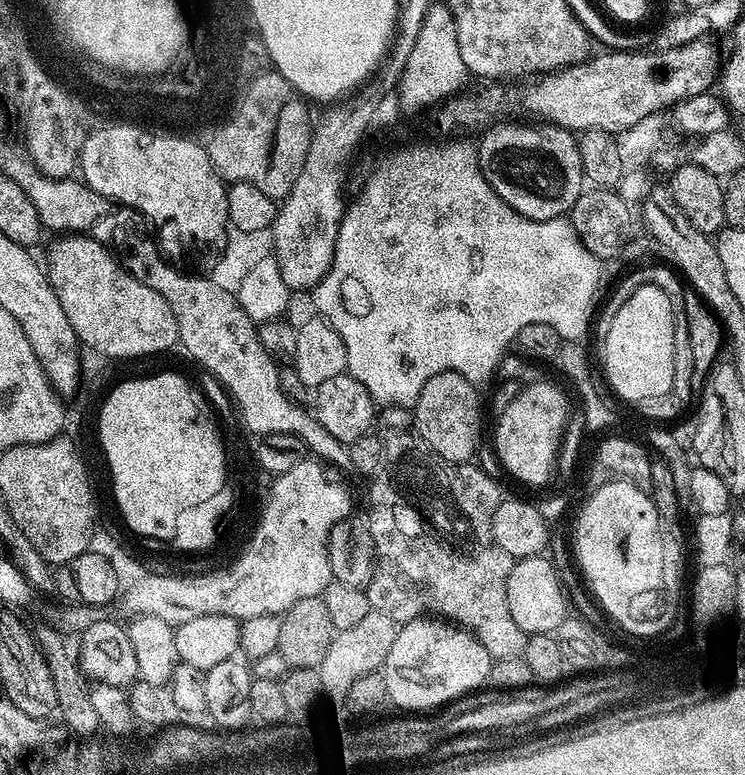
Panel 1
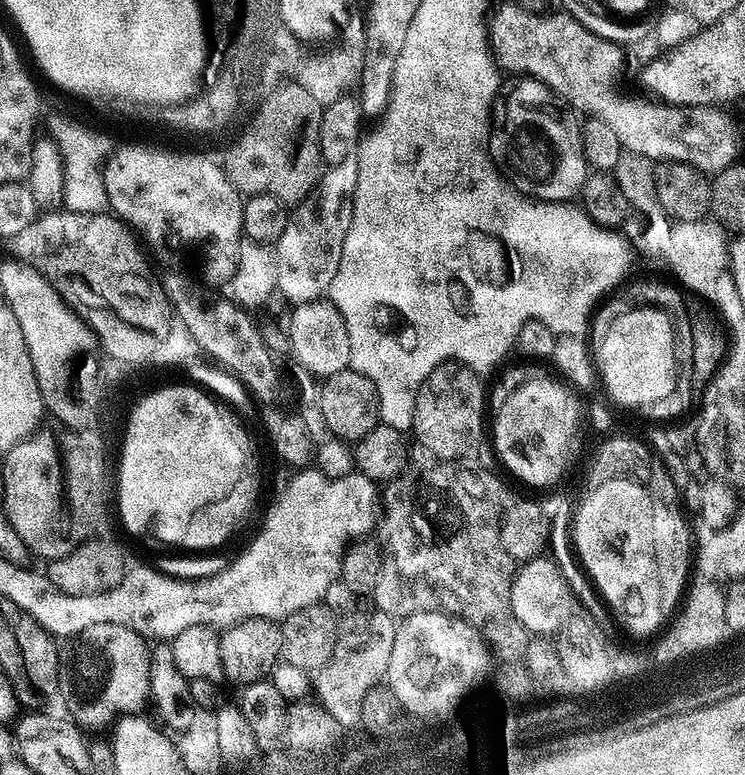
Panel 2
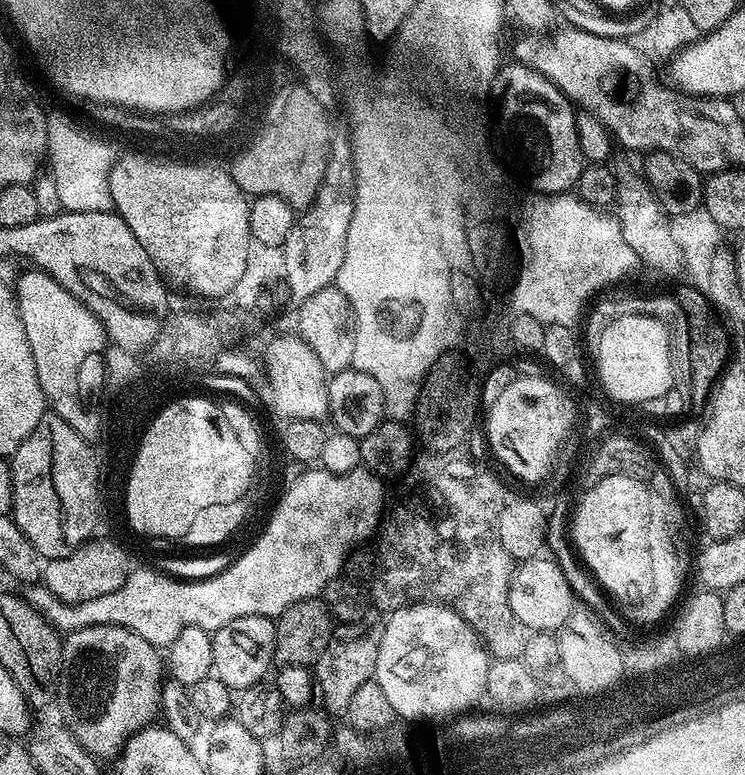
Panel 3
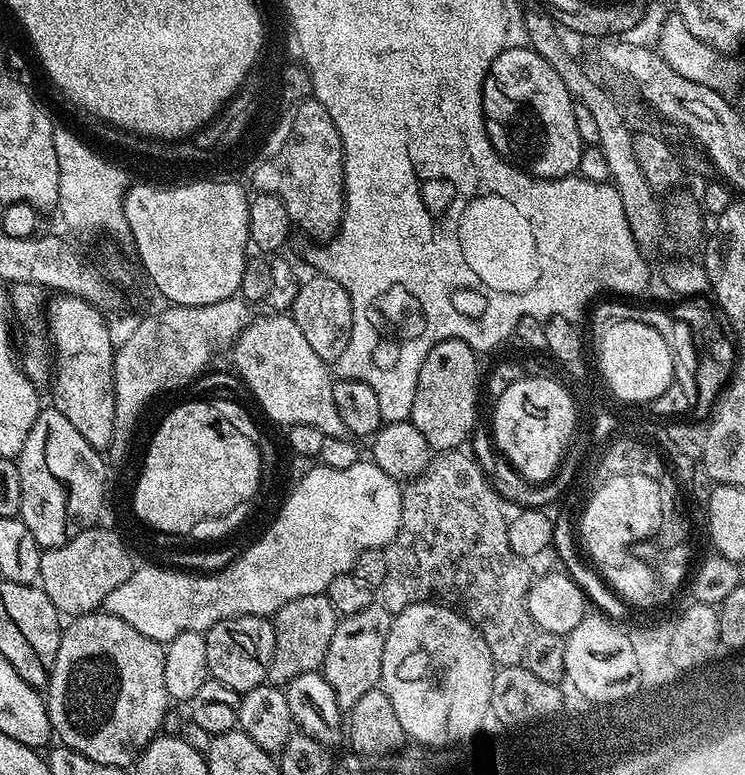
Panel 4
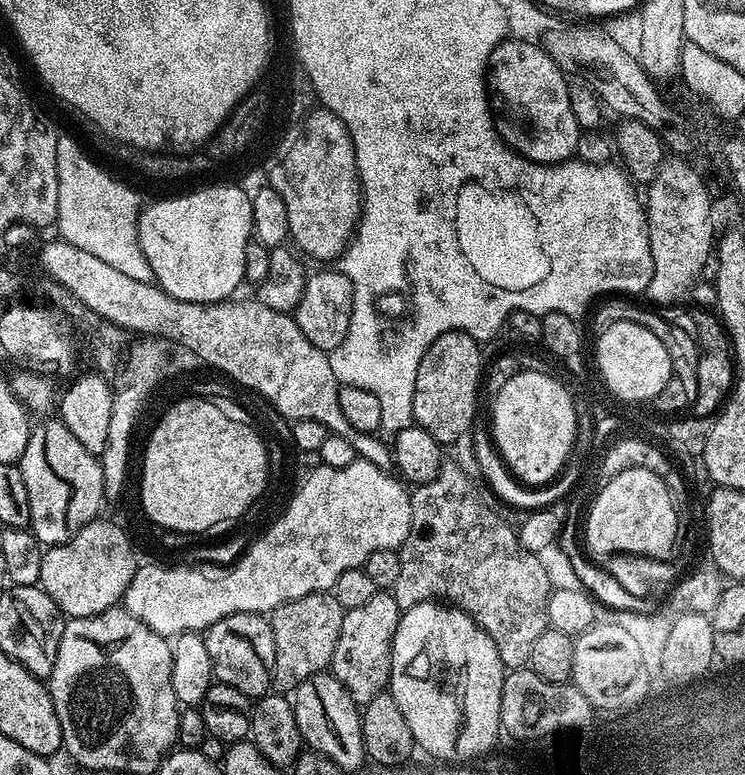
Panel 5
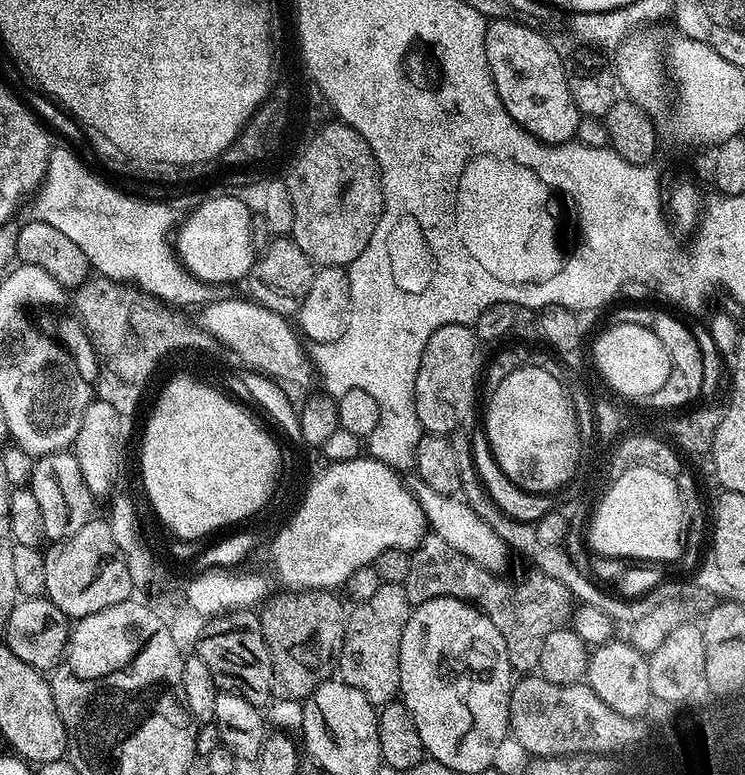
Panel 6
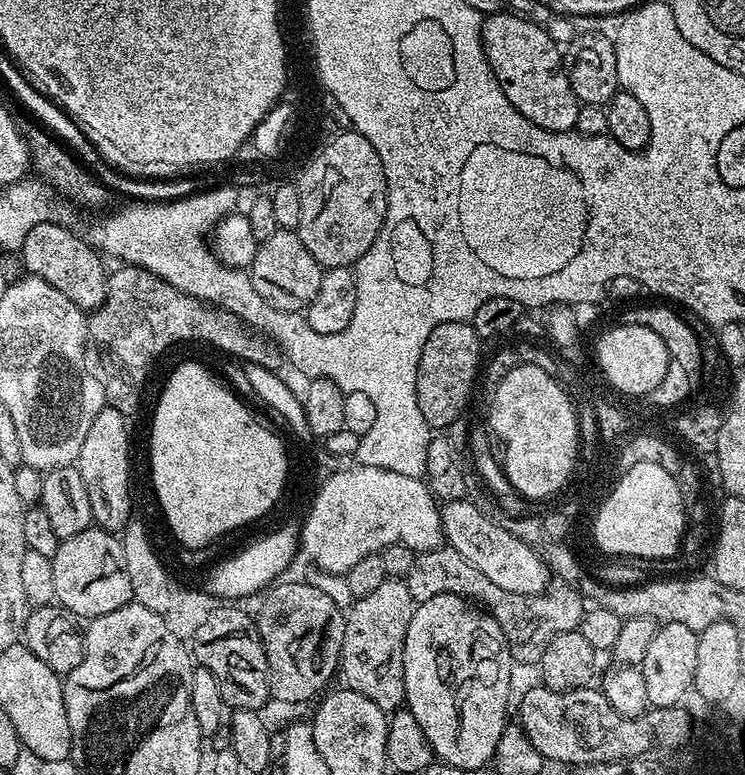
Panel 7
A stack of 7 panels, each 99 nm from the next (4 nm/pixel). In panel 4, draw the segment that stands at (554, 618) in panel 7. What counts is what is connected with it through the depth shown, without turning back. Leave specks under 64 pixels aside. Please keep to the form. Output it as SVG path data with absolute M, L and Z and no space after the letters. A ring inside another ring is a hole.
M467 451L442 452L429 459L423 476L407 481L400 501L402 518L398 534L386 549L388 566L382 589L383 611L395 614L406 610L406 606L425 602L455 606L464 619L480 631L490 654L496 653L496 657L509 666L512 661L519 660L524 646L538 631L528 609L528 592L532 589L534 572L528 569L531 568L529 561L510 550L508 520L500 509L502 497L493 488L488 475Z

